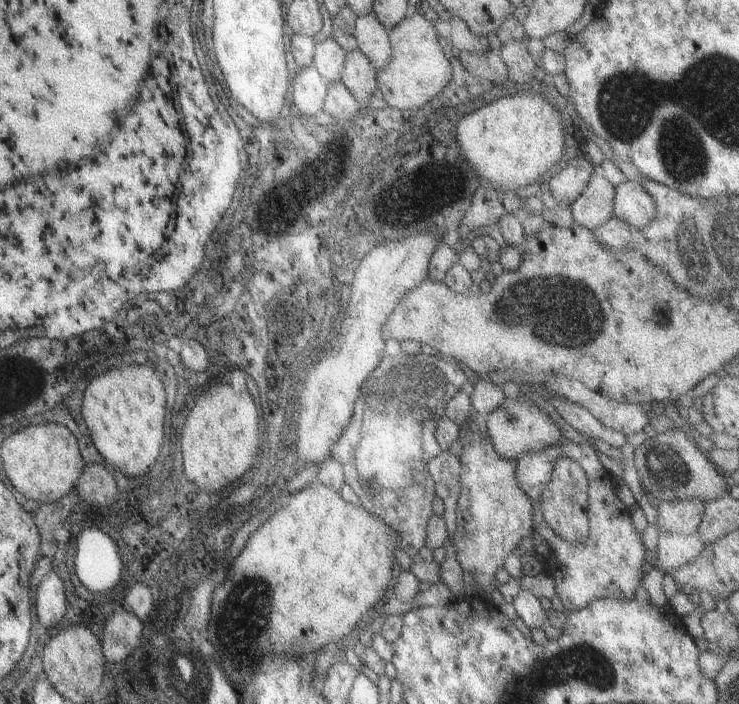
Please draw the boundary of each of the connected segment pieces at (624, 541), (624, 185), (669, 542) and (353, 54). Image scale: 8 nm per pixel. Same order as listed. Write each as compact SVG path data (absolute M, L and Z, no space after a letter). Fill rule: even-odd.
M560 439L557 444L535 452L525 452L515 459L515 480L523 494L532 504L532 528L545 540L549 546L546 561L555 565L553 570L561 574L561 578L553 578L554 591L559 598L562 608L574 611L587 606L591 600L597 598L615 598L615 600L629 600L634 596L642 577L641 566L644 559L645 548L629 519L632 507L619 501L613 491L614 477L599 462L595 447L590 441L575 443L567 439ZM565 457L575 461L588 480L587 490L587 536L581 542L567 542L561 540L557 534L551 532L547 522L541 516L539 508L539 494L549 482L553 462Z
M623 180L614 186L612 216L633 228L641 228L655 218L655 206L651 197L639 184Z
M663 532L658 534L655 556L658 561L655 568L661 574L668 575L671 570L677 570L684 564L689 564L699 556L705 548L697 534L675 534L675 532Z
M357 49L344 53L340 81L360 105L367 104L376 90L375 69Z

